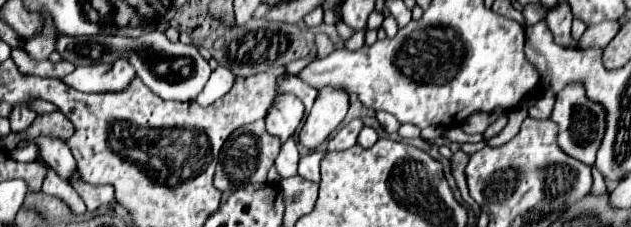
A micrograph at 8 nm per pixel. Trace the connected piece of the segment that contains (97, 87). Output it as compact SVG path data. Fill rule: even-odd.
M116 60L112 66L94 64L94 66L78 66L72 74L60 78L66 86L78 92L120 92L136 78L134 68L126 64L126 60Z

